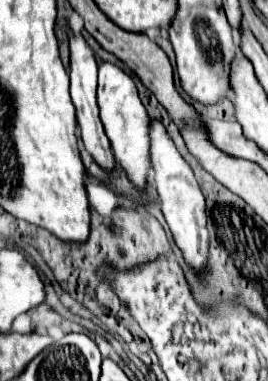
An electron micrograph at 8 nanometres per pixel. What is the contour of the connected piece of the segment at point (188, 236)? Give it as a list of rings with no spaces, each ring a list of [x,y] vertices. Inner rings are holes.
[[[151,119],[149,139],[151,139],[151,169],[161,201],[161,211],[165,215],[165,221],[169,223],[175,245],[183,251],[185,261],[197,271],[201,271],[207,263],[207,241],[209,241],[207,227],[205,227],[205,219],[207,219],[205,197],[197,185],[193,169],[181,157],[181,153],[173,145],[173,139],[167,135],[167,129],[159,119]]]

